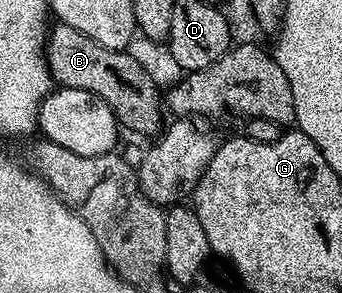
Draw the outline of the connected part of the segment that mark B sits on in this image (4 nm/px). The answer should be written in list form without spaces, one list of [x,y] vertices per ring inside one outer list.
[[[57,23],[54,26],[48,30],[45,42],[45,62],[49,64],[50,78],[66,89],[97,93],[99,99],[115,111],[117,124],[122,130],[130,129],[149,138],[160,134],[163,129],[163,93],[157,90],[152,75],[132,57],[132,52],[103,47],[70,25]]]

